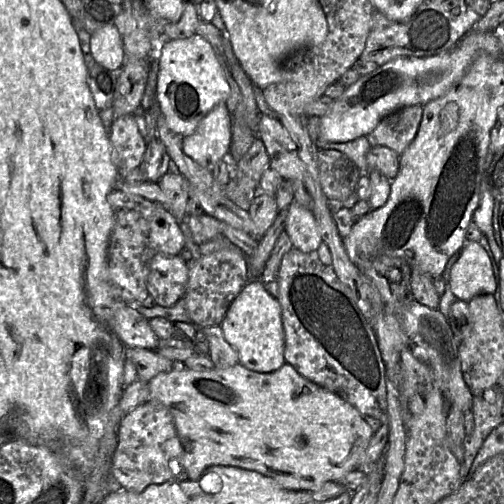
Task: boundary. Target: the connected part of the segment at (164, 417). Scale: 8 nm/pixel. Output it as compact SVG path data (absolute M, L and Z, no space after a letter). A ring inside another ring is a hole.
M147 400L123 417L117 432L111 474L123 489L141 492L152 484L185 479L180 463L182 446L170 411L156 400Z

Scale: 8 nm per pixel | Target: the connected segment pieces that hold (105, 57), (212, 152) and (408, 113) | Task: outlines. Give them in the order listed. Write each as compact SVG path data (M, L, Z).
M114 25L92 33L90 52L96 63L110 71L119 71L124 64L123 40Z
M225 103L216 105L199 123L195 132L182 137L182 149L186 156L209 171L213 171L216 164L224 159L231 144L231 115Z
M423 105L400 108L385 116L367 135L371 146L385 146L401 155L417 135Z

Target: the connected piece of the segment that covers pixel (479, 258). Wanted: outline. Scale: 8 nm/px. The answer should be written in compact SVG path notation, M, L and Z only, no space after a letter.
M477 241L460 252L450 270L449 285L458 299L466 302L482 294L495 294L497 284L488 253Z

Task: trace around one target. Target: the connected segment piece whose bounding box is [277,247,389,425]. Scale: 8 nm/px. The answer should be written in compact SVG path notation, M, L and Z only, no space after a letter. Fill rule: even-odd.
M295 247L284 255L277 282L285 333L286 362L308 380L339 395L364 417L372 416L389 425L386 367L375 332L359 309L351 289L340 281L331 266L322 263L316 251L303 252Z

